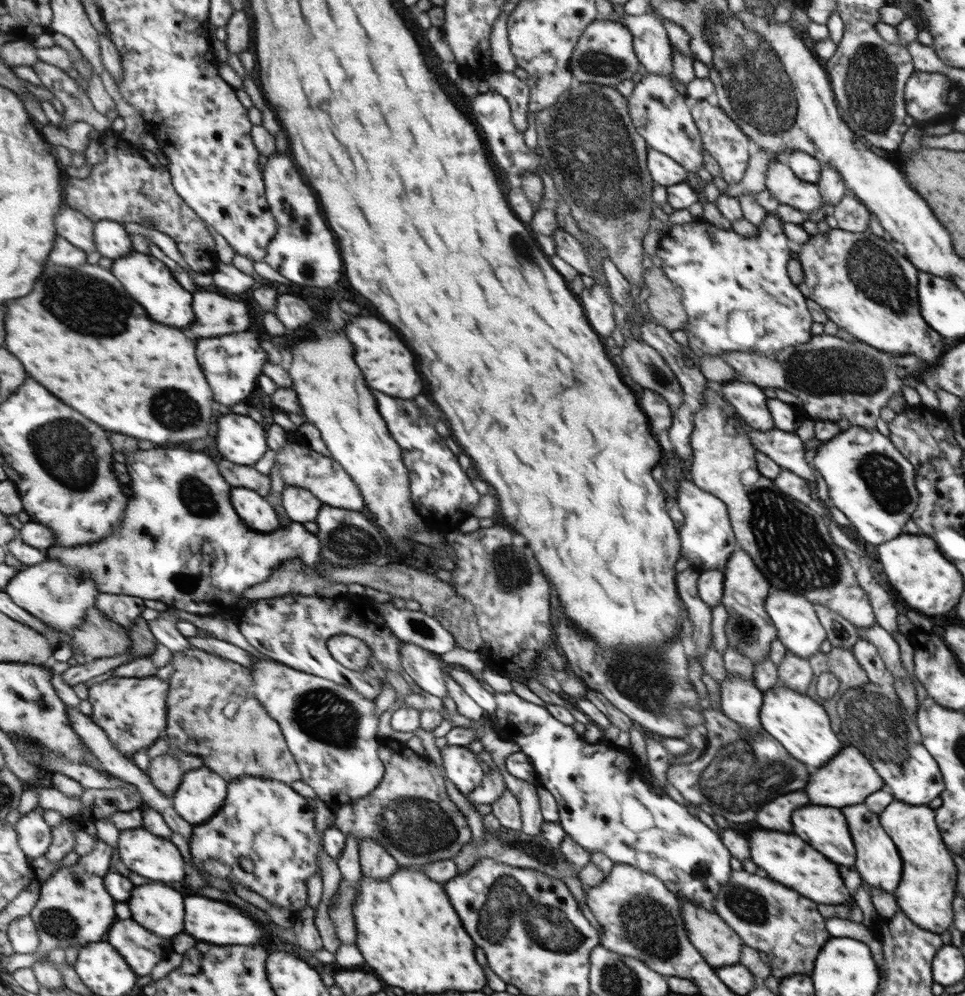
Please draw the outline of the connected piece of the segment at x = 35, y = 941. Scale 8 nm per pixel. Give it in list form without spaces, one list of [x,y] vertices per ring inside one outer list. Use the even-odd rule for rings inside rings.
[[[30,914],[13,919],[8,924],[7,935],[14,952],[35,954],[40,949],[39,929]]]

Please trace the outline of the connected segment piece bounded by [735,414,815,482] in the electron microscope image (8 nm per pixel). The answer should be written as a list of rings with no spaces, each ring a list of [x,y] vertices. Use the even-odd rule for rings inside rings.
[[[736,414],[735,417],[737,421],[740,421],[740,427],[744,429],[759,452],[766,454],[781,469],[790,470],[808,482],[815,482],[813,471],[803,459],[804,444],[795,433],[783,432],[776,428],[761,432],[747,426],[747,423]]]

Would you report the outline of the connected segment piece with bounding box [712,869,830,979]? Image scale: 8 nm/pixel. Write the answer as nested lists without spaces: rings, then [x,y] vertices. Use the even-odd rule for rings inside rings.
[[[741,869],[733,871],[727,885],[721,885],[713,901],[713,912],[722,917],[737,933],[745,946],[775,956],[779,962],[770,964],[771,975],[776,979],[792,974],[812,974],[816,955],[829,940],[829,932],[817,904],[799,896],[797,892],[759,874],[748,874]]]

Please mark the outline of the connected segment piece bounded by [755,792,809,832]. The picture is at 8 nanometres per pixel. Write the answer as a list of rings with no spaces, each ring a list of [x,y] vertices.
[[[791,792],[785,796],[777,796],[773,802],[763,804],[757,810],[757,824],[767,830],[779,830],[779,832],[791,832],[791,812],[795,808],[801,808],[809,804],[807,796],[803,792]]]

